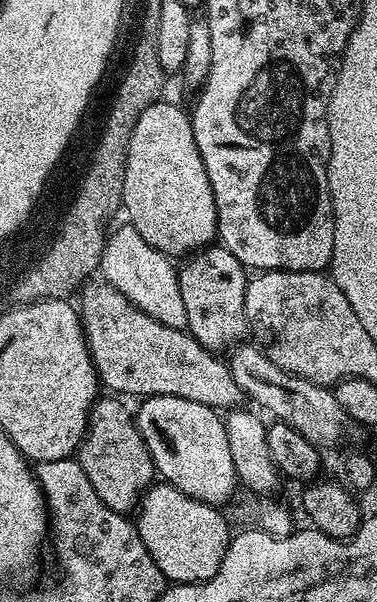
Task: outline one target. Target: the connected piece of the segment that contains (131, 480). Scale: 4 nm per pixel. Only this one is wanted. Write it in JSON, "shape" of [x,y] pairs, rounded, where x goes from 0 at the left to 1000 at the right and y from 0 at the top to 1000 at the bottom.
{"shape":[[[289,654],[260,663],[236,683],[236,708],[199,762],[220,774],[220,787],[241,794],[252,821],[308,850],[350,852],[374,836],[387,811],[411,797],[406,762],[385,731],[369,721],[355,686],[329,671],[329,663]]]}

